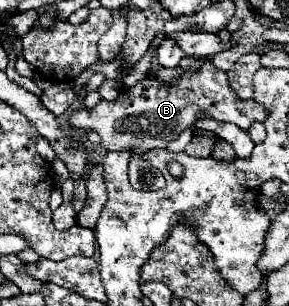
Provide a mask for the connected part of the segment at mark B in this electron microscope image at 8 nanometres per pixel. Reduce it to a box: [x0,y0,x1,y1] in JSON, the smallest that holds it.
[68,62,266,170]

